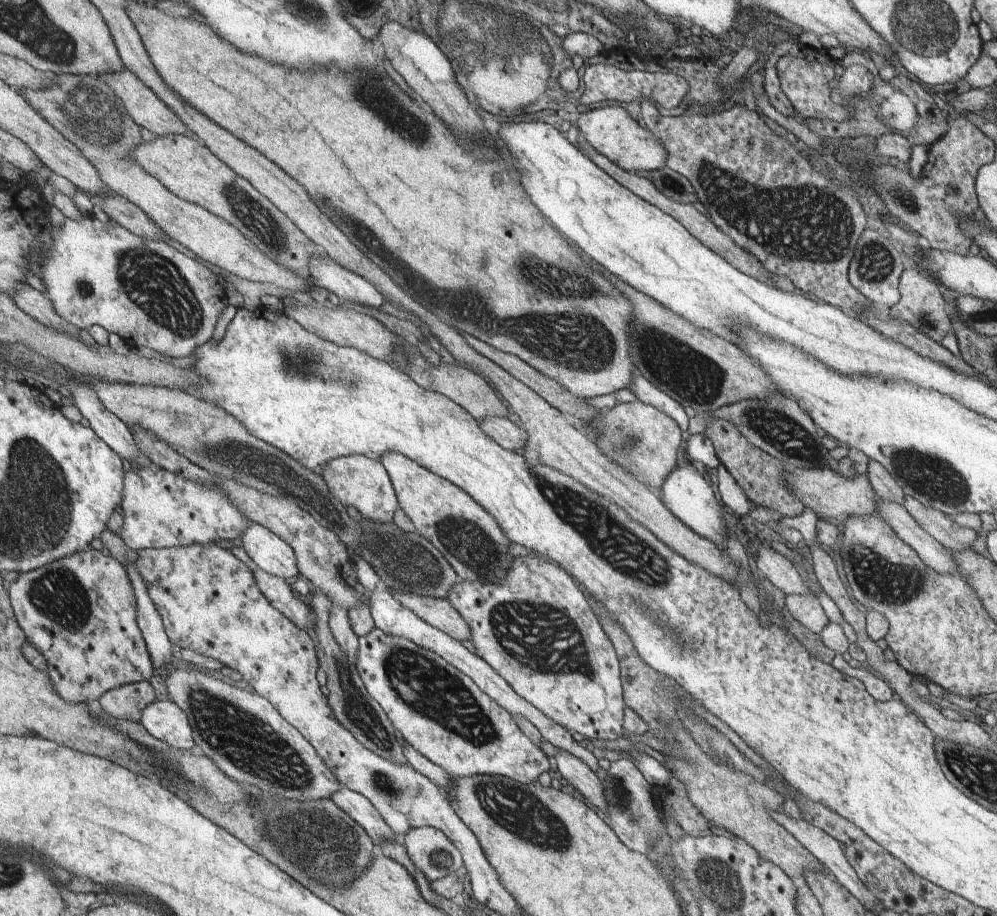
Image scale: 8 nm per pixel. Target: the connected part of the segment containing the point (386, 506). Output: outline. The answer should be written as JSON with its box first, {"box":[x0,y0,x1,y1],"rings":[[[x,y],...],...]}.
{"box":[322,454,399,522],"rings":[[[362,454],[340,457],[323,466],[322,478],[329,486],[330,492],[342,500],[342,504],[356,508],[364,518],[372,522],[393,522],[394,514],[399,508],[399,503],[391,484],[390,478],[379,460],[366,458]]]}

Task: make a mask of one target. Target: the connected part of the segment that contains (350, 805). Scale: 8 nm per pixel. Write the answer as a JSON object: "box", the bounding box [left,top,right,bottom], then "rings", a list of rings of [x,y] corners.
{"box":[330,785,400,845],"rings":[[[342,785],[338,792],[334,792],[330,796],[330,799],[369,833],[374,844],[380,845],[386,840],[400,839],[392,832],[392,828],[384,822],[382,816],[378,814],[378,810],[372,806],[366,796]]]}

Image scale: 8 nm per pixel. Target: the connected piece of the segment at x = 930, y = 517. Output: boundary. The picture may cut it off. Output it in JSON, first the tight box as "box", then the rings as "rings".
{"box":[902,496,977,552],"rings":[[[905,496],[902,505],[920,528],[928,532],[948,551],[962,552],[962,550],[972,547],[977,539],[977,533],[972,528],[960,526],[954,517],[950,517],[944,512],[926,508],[922,502],[912,496]]]}

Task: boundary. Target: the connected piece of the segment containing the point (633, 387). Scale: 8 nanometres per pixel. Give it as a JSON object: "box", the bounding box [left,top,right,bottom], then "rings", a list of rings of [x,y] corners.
{"box":[629,373,689,431],"rings":[[[639,373],[634,375],[629,389],[634,392],[638,401],[654,406],[660,412],[664,412],[666,416],[672,417],[681,426],[681,429],[688,431],[689,422],[685,409],[674,398],[670,398],[662,390],[658,390]]]}

